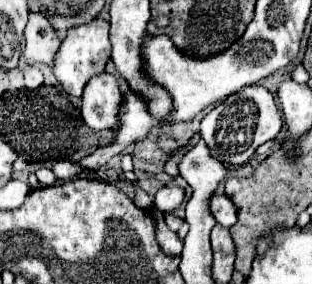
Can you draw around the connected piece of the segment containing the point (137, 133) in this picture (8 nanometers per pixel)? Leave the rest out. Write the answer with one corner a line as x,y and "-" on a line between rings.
131,90
123,92
123,106
119,112
119,126
115,128
115,138
111,144
97,148
91,156
83,158
81,164
89,170
97,170
107,164
111,158
119,156
129,144
143,140
151,130
159,130
159,122
147,114
147,106
143,106
143,98
131,94

